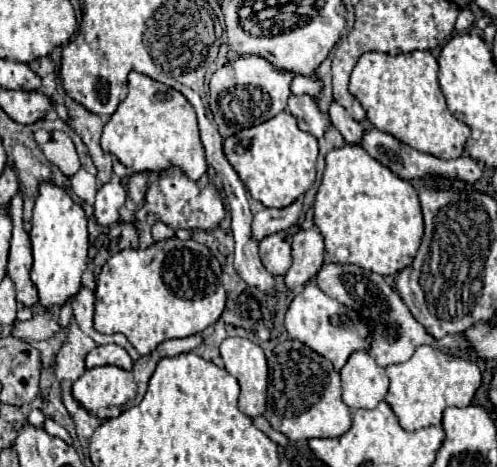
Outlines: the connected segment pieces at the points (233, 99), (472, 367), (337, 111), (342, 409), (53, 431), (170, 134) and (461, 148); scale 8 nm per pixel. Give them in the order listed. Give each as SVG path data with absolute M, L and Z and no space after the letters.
M259 56L237 58L223 68L219 68L209 82L209 108L213 112L215 124L223 138L235 136L237 132L261 124L273 116L277 116L287 106L287 98L291 96L289 84L293 80L291 72L277 70L267 60Z
M427 344L419 346L407 362L387 366L385 370L391 380L385 400L399 416L399 422L405 430L439 426L447 406L467 406L481 386L481 370L473 360L453 356L451 352Z
M335 100L329 104L329 118L331 124L341 132L341 136L345 138L347 144L359 144L361 136L363 136L363 126L359 122L355 122L345 108L341 108L341 104L337 104Z
M297 340L281 342L275 348L275 356L277 356L277 362L273 366L273 390L271 390L271 396L273 396L273 418L271 418L271 422L275 424L275 430L283 432L289 440L295 440L295 442L305 442L311 438L343 436L351 428L351 410L341 400L339 372L335 372L333 364Z
M47 418L47 420L45 420L45 424L43 424L43 430L45 430L49 436L57 436L57 438L65 440L67 444L71 444L71 436L67 434L67 430L65 430L63 426L59 426L57 422L53 422L51 418Z
M139 72L129 74L129 94L105 124L101 148L117 156L131 172L163 172L169 166L179 166L191 180L199 180L207 172L197 116L189 100L181 92Z
M423 50L399 56L367 52L353 68L349 90L363 104L367 120L377 130L435 158L451 160L465 154L471 128L449 112L437 82L437 60L431 52Z

